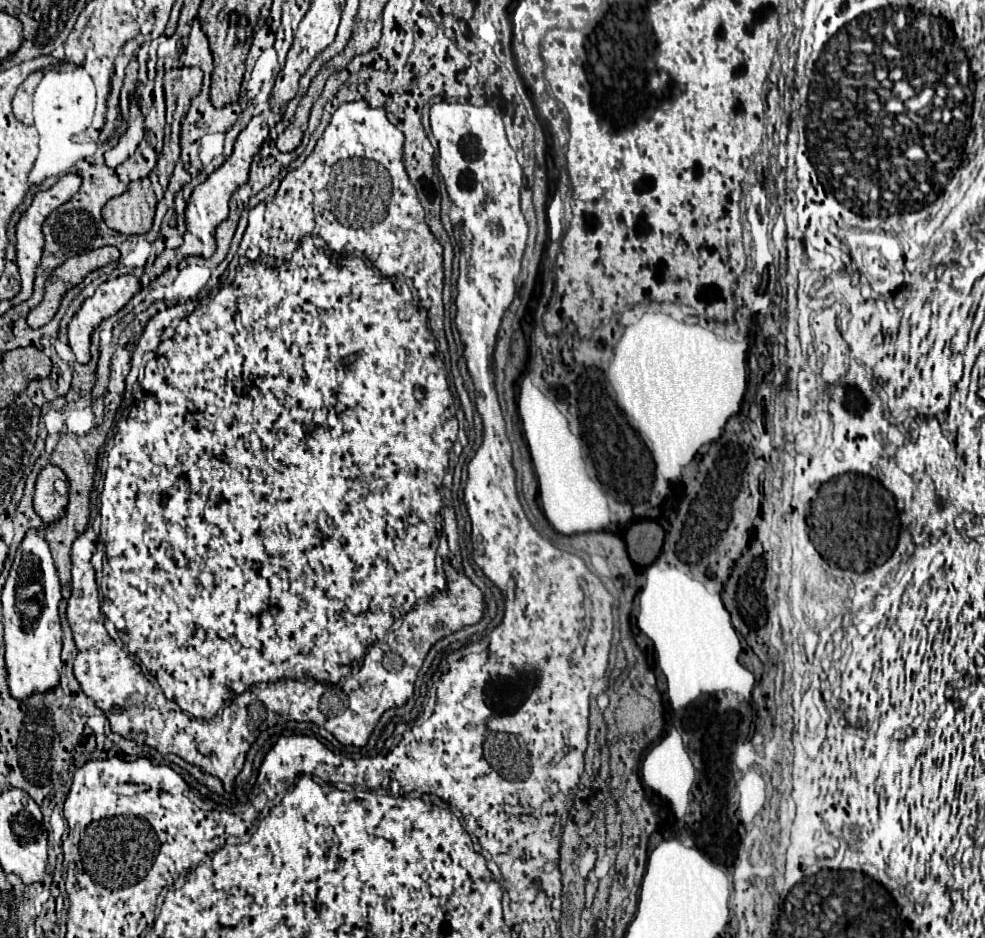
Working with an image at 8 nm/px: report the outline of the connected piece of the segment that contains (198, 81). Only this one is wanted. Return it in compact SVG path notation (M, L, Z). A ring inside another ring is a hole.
M180 68L176 98L194 98L202 90L202 70L200 68Z

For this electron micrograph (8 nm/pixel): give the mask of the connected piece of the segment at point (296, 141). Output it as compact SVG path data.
M300 102L298 110L296 110L296 118L294 122L284 130L284 134L278 138L276 146L280 152L294 152L298 146L300 146L300 140L302 140L302 134L308 126L308 116L310 116L310 108L312 108L314 102Z

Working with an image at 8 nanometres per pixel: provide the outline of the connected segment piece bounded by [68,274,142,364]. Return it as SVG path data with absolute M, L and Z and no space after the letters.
M126 274L100 284L94 296L84 302L84 306L68 326L70 348L76 354L78 364L88 364L90 360L90 334L94 332L94 328L102 320L120 312L141 289L140 279Z

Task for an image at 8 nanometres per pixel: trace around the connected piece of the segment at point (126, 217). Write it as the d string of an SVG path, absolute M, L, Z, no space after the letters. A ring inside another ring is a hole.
M132 182L130 188L118 196L112 198L104 210L102 216L106 224L122 234L146 234L152 228L156 212L156 198L150 196L140 182Z

